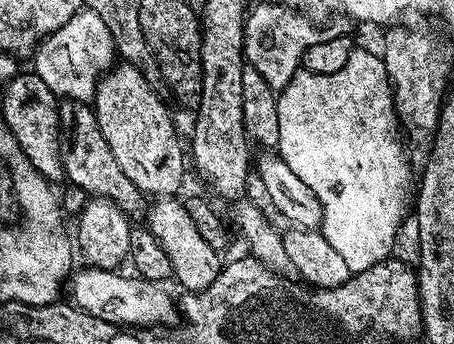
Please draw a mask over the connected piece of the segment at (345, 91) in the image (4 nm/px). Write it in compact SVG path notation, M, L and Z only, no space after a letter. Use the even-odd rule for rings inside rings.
M360 46L353 47L346 64L337 73L320 74L305 70L296 72L292 81L279 89L276 105L278 106L278 155L284 159L286 166L290 166L290 170L294 170L294 174L298 174L298 178L302 178L302 182L306 182L306 186L310 186L310 190L314 190L314 194L322 206L322 222L319 231L323 232L326 242L330 242L330 246L334 246L334 250L338 250L338 254L346 261L349 273L352 274L370 270L370 266L374 266L379 260L389 259L393 255L392 243L396 240L396 230L404 220L404 211L407 208L409 211L410 208L408 187L411 184L413 187L414 172L412 176L412 168L408 165L410 156L405 145L401 143L402 128L396 118L396 109L392 106L392 84L388 80L388 71L383 59L377 53L375 56L374 53L367 52Z

